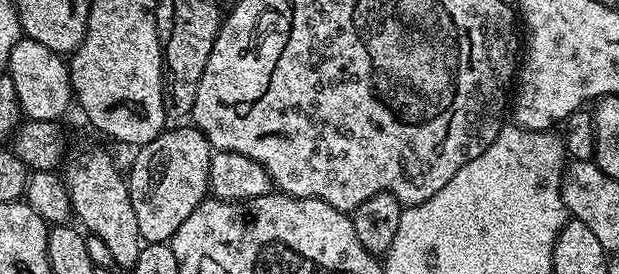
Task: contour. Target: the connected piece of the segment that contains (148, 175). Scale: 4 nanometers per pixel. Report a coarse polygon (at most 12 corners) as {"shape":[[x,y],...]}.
{"shape":[[163,129],[128,171],[146,243],[169,243],[210,190],[212,148]]}

